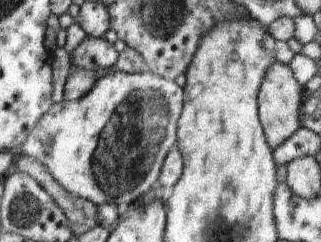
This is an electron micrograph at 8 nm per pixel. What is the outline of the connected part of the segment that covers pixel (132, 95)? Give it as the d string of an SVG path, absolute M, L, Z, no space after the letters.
M115 70L114 73L110 75L104 75L100 79L96 80L94 86L90 93L87 96L82 97L78 100L71 101L60 101L60 103L53 103L51 109L48 109L47 113L44 113L43 117L40 117L40 120L34 129L30 131L28 138L24 141L24 144L19 148L22 155L28 155L32 157L34 161L38 161L42 167L44 167L54 179L56 183L66 189L70 195L78 197L94 205L104 205L104 203L116 206L119 209L130 207L132 204L139 201L139 199L144 196L159 180L161 169L163 168L163 162L167 157L168 153L172 149L178 147L177 139L177 122L180 118L182 107L184 103L184 91L180 88L175 81L168 81L154 73L149 72L148 70L142 71L142 73L123 73L122 71Z

